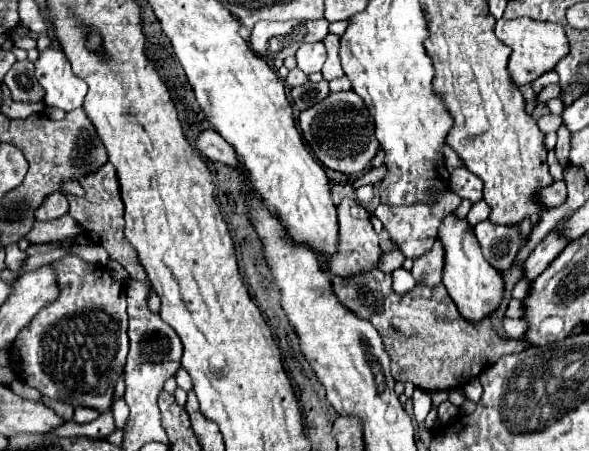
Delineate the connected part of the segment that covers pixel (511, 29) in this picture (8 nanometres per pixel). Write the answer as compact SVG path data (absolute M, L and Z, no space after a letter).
M519 17L519 19L499 19L495 25L495 35L513 49L511 59L509 59L509 73L515 85L527 85L533 83L537 77L543 73L555 69L557 61L569 53L569 41L565 35L565 29L557 23L543 23L543 21L533 21L529 17Z

